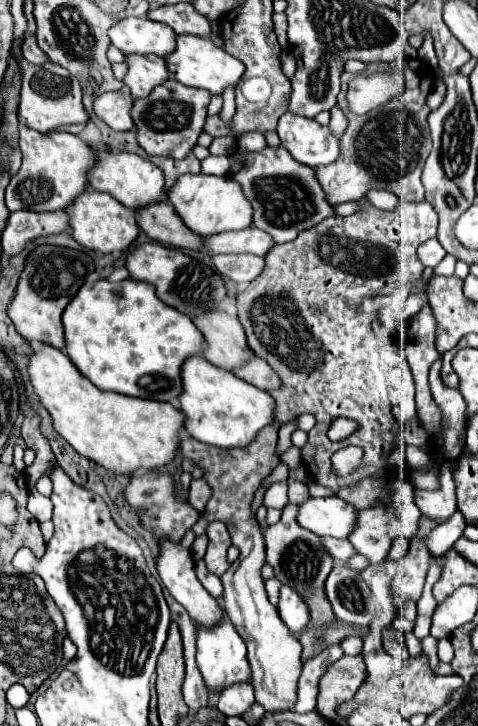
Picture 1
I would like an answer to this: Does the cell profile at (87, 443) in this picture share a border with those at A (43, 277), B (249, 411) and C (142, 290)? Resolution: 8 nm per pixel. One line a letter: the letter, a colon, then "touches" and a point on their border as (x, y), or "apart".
A: touches (52, 346)
B: touches (185, 417)
C: touches (113, 391)

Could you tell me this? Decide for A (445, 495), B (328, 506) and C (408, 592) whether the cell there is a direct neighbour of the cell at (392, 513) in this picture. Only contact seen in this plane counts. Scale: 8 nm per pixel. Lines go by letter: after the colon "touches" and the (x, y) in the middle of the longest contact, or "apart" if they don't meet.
A: touches (415, 502)
B: touches (355, 524)
C: touches (418, 527)

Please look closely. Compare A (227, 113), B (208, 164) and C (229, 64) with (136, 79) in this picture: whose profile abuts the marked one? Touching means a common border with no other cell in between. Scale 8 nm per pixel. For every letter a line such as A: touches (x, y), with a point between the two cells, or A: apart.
A: apart
B: apart
C: touches (167, 67)

